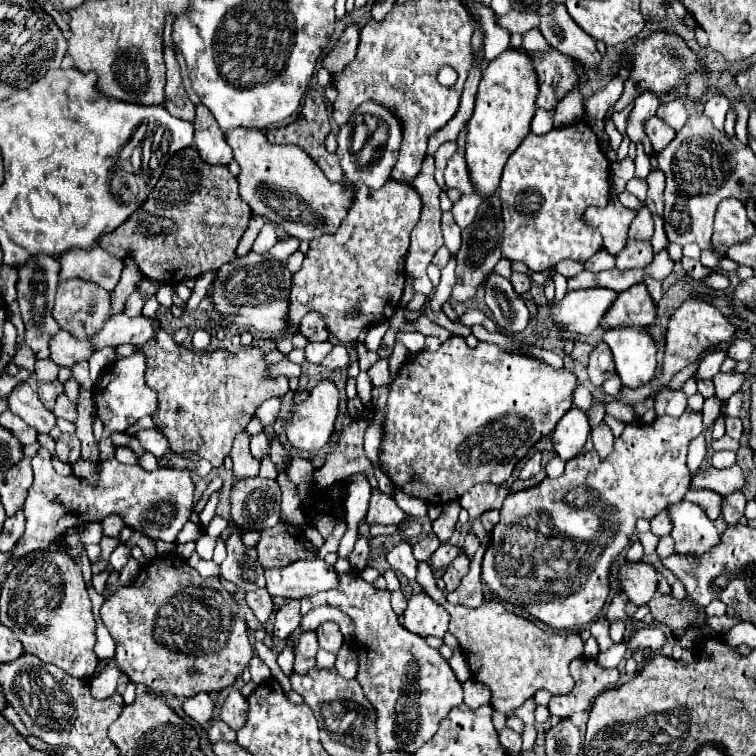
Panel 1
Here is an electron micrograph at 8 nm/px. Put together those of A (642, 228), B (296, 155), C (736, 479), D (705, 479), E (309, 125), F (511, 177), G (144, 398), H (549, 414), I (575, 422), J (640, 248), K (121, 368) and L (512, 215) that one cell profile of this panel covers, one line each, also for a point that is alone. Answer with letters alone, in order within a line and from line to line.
A
B
C D
E
F L
G K
H
I
J

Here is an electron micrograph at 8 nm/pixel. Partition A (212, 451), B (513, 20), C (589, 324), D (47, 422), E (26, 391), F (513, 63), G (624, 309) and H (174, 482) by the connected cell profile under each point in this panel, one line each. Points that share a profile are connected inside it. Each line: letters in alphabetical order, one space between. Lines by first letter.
A
B
C
D E
F
G
H

